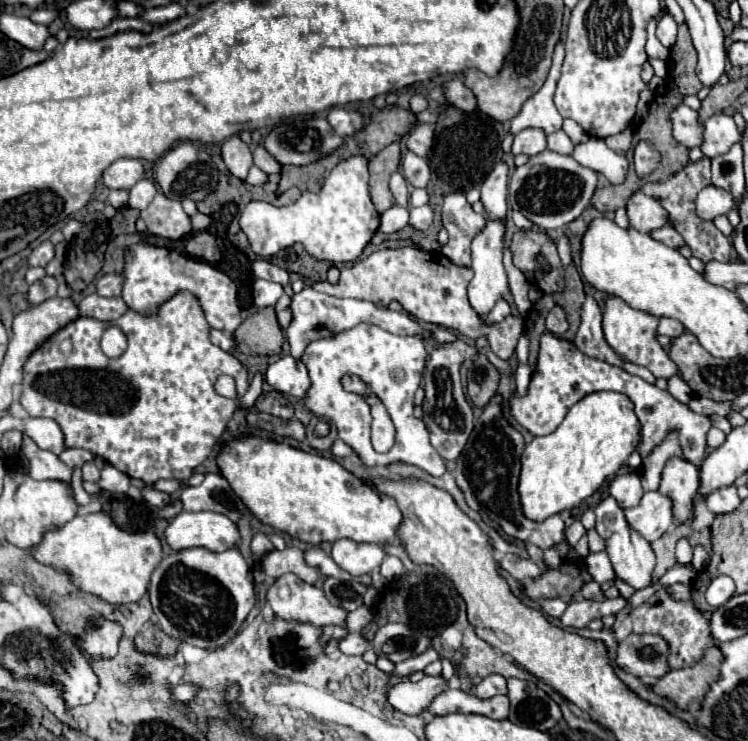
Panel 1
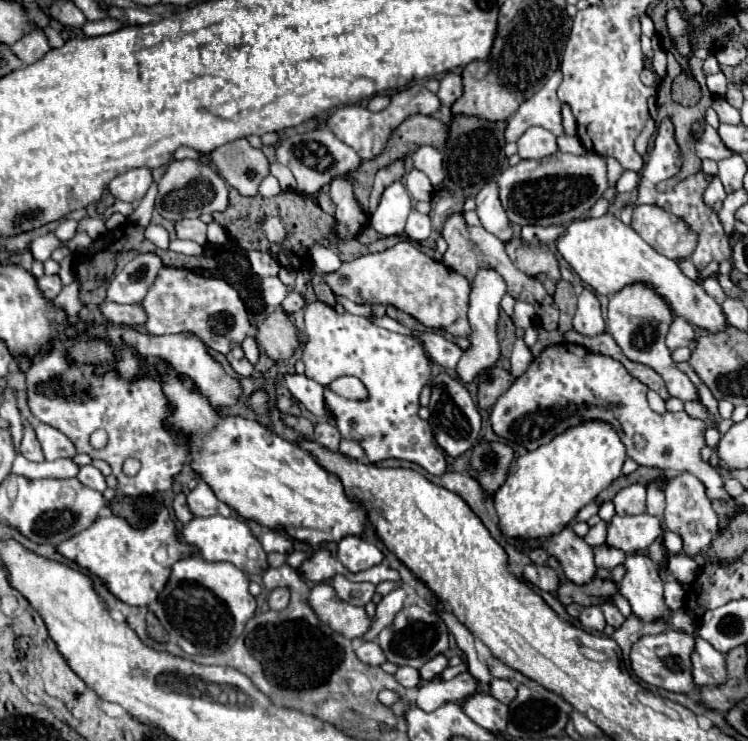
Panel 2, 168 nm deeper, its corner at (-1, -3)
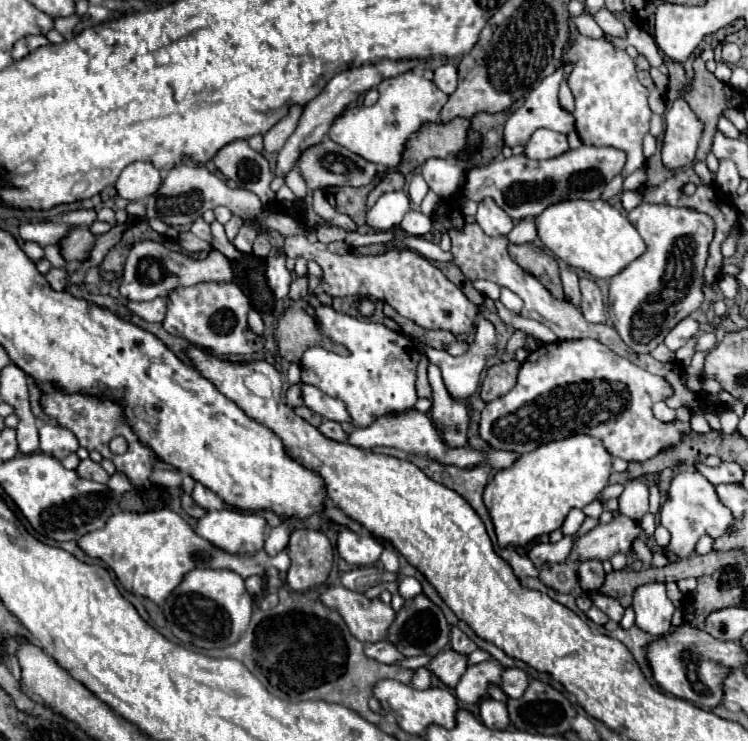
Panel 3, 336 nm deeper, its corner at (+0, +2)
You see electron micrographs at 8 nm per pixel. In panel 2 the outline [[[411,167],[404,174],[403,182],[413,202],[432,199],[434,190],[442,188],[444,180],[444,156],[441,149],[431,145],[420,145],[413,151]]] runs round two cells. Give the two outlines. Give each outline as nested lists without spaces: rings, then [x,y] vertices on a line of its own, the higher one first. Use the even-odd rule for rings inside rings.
[[[420,145],[413,151],[410,159],[413,159],[411,167],[420,169],[423,173],[427,174],[433,187],[442,188],[444,180],[444,167],[442,161],[444,156],[441,149],[435,148],[431,145]]]
[[[409,167],[403,178],[404,186],[413,202],[428,201],[432,199],[435,188],[427,174],[420,169]]]

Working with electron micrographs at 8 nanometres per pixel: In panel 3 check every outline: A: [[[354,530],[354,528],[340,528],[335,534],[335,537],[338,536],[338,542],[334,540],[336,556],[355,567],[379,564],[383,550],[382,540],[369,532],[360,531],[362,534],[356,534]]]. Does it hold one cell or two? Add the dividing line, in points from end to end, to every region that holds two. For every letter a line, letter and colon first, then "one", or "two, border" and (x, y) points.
A: one

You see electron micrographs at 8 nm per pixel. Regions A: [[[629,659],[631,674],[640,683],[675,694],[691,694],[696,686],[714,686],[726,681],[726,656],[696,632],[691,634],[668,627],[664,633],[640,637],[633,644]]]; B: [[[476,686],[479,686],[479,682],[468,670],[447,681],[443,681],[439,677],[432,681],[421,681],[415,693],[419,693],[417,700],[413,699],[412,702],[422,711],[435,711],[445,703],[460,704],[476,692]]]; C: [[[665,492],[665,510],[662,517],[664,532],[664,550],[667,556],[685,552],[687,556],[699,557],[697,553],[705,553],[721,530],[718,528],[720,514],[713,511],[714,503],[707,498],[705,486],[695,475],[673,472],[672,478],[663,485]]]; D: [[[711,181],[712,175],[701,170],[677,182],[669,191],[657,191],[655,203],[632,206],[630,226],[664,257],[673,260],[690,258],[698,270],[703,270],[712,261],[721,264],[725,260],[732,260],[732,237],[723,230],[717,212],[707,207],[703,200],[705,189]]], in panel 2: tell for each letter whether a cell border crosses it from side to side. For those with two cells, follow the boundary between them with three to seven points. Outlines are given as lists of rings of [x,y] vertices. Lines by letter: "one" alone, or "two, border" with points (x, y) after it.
A: two, border (693, 634), (693, 650), (689, 655), (689, 660), (692, 680), (695, 686)
B: one
C: two, border (665, 530), (668, 529), (674, 532), (682, 540), (682, 551)
D: two, border (648, 204), (656, 204), (676, 215), (694, 234), (696, 237), (695, 245), (690, 257)

